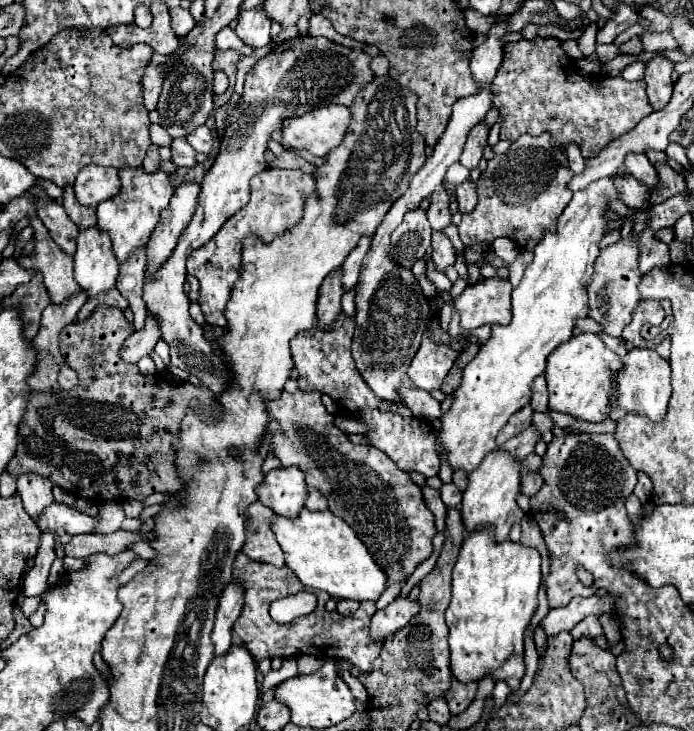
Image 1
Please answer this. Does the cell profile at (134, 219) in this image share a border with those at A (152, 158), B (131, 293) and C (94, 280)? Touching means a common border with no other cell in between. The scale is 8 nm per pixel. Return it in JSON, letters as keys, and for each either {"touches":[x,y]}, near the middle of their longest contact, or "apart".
{"A":{"touches":[149,173]},"B":{"touches":[132,255]},"C":{"touches":[110,243]}}

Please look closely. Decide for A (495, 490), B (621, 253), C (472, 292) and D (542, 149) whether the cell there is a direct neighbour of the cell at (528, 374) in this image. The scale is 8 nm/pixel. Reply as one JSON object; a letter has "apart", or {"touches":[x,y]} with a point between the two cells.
{"A":{"touches":[481,460]},"B":{"touches":[588,281]},"C":{"touches":[510,312]},"D":{"touches":[556,223]}}

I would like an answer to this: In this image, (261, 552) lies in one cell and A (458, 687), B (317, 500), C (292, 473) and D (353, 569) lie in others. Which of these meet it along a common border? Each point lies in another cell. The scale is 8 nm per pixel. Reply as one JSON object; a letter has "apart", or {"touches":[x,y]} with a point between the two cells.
{"A":"apart","B":"apart","C":{"touches":[267,506]},"D":{"touches":[277,541]}}

